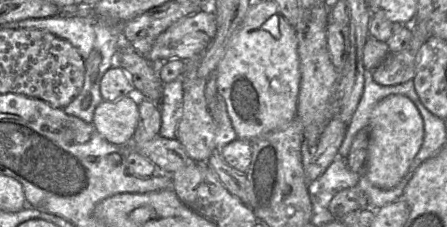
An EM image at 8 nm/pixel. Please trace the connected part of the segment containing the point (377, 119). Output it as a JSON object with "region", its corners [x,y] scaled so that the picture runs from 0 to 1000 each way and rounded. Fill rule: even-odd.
{"region":[[[872,414],[834,471],[823,542],[821,696],[812,775],[834,815],[875,833],[908,771],[949,599],[942,502],[926,449],[902,414]]]}

